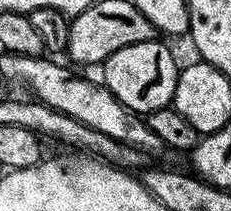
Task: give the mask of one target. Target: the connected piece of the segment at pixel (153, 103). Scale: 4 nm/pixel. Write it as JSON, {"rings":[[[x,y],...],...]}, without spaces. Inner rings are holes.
{"rings":[[[161,41],[128,44],[128,48],[112,52],[112,56],[108,56],[100,66],[101,81],[110,89],[112,96],[139,116],[156,112],[171,105],[174,100],[180,62],[174,59],[173,52]]]}

